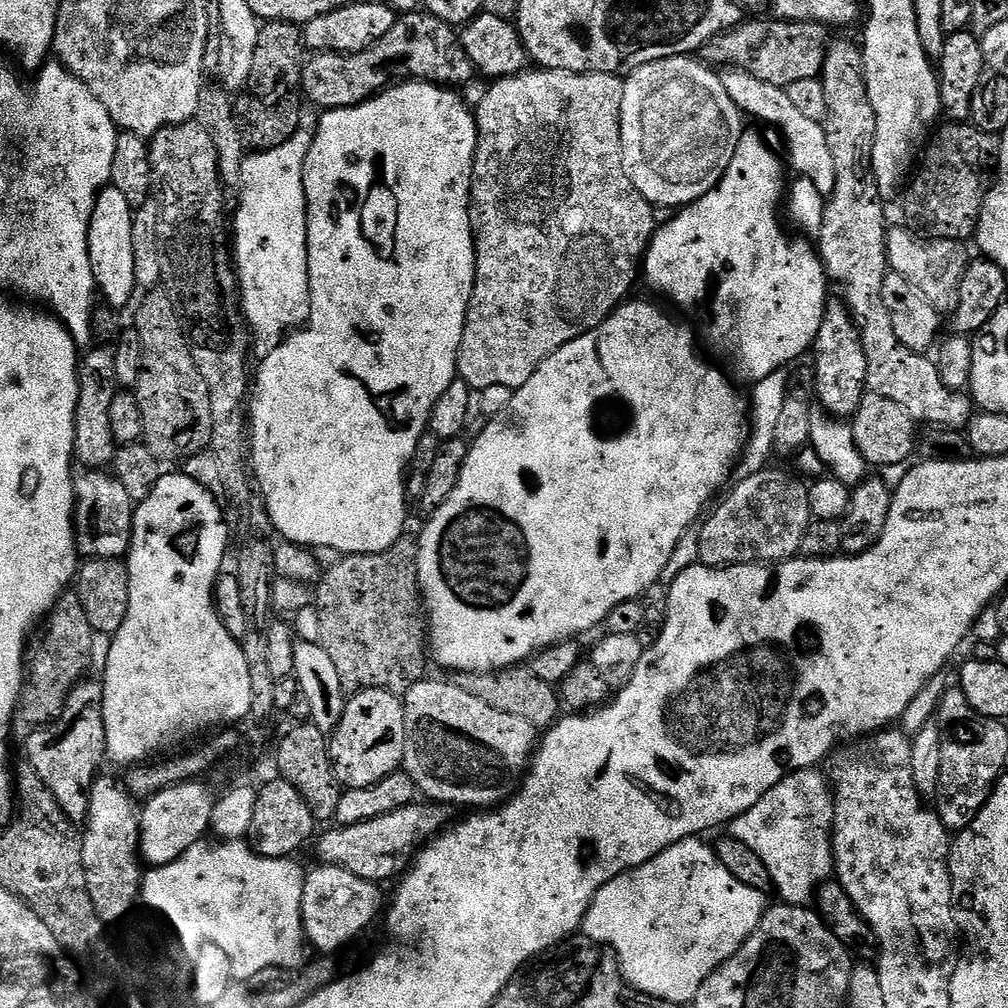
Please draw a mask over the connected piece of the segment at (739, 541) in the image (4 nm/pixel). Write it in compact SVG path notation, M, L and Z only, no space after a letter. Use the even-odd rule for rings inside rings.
M753 472L723 497L720 509L698 534L710 566L779 564L801 555L800 547L814 522L809 485L788 472Z

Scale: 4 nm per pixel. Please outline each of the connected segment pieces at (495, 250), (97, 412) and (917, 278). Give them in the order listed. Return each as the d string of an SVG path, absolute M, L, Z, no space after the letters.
M533 67L517 76L497 79L496 84L480 100L478 108L478 141L476 165L472 168L472 198L478 217L478 247L476 250L476 290L472 309L468 312L468 329L460 348L459 375L474 390L490 386L520 388L562 346L574 338L598 327L629 299L636 275L642 272L644 257L658 229L657 209L634 186L624 164L624 91L625 81L611 72L571 72L565 68Z
M111 347L96 348L80 365L80 401L76 411L76 456L84 466L104 470L116 456L118 441L112 428L112 407L118 391L116 354Z
M893 227L888 234L891 271L918 286L918 290L922 290L922 294L926 294L926 298L930 298L937 308L951 309L960 295L960 284L970 263L969 245L958 240L927 239L915 236L908 228Z

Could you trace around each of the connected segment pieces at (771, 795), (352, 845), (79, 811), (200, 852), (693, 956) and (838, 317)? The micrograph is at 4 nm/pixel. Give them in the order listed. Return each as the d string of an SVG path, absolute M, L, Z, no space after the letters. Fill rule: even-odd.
M805 768L802 772L792 772L774 790L770 790L746 814L732 821L730 831L736 840L741 840L752 852L760 855L762 863L768 867L772 880L784 890L790 883L800 884L804 894L821 891L822 885L832 872L832 823L838 820L838 803L833 785L816 768Z
M443 803L440 804L407 804L385 816L357 824L332 826L320 840L320 856L324 859L321 861L328 866L348 868L367 880L385 882L395 872L403 873L413 863L422 846L445 831L449 823L449 809Z
M85 682L72 692L60 719L47 730L36 730L28 740L32 764L41 776L43 787L56 795L64 813L73 818L87 817L92 789L101 779L100 767L108 756L103 683Z
M225 840L216 842L213 848L197 846L186 850L177 860L169 864L162 864L151 869L152 873L145 875L142 880L142 900L148 903L155 913L158 913L171 927L171 931L178 937L181 945L188 943L196 944L217 944L220 948L225 948L228 952L237 952L240 956L245 956L248 960L257 960L260 964L272 968L275 964L292 964L300 956L300 939L303 941L306 936L304 927L304 905L306 897L304 894L304 883L306 880L305 869L300 869L295 859L285 858L279 860L273 856L261 854L251 843L244 840Z
M693 838L683 840L674 846L670 846L662 854L655 856L650 862L643 864L641 868L634 868L631 872L625 872L618 878L609 882L605 888L596 897L591 913L586 921L586 928L589 928L591 939L597 942L603 942L608 947L616 951L620 957L620 970L624 974L624 979L639 992L645 992L647 996L663 996L665 998L681 998L685 996L688 1002L695 1001L696 995L705 983L708 977L716 969L723 967L725 963L736 952L740 951L749 939L756 933L766 913L766 904L764 906L764 896L756 888L751 888L748 884L743 884L722 861L716 857L716 852L708 844L703 844L703 839Z
M847 307L825 309L822 326L816 335L813 351L820 357L816 360L816 384L824 391L824 400L836 412L855 414L869 391L868 358L860 341L859 329Z

